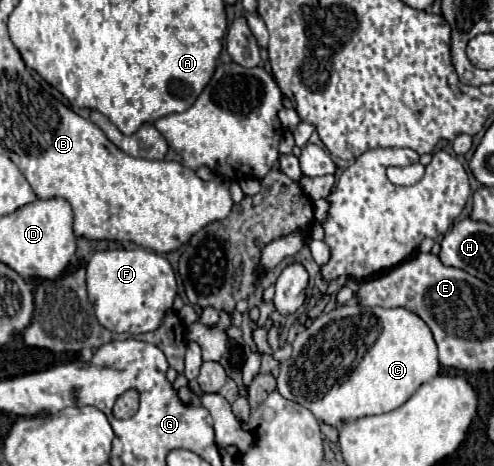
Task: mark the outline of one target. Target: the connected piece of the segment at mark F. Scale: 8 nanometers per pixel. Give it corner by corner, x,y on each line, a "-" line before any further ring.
105,250
95,252
87,262
87,292
101,326
119,334
143,334
159,328
165,312
173,306
177,282
171,264
151,250

